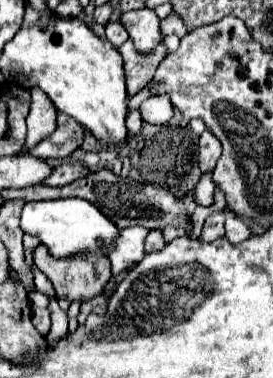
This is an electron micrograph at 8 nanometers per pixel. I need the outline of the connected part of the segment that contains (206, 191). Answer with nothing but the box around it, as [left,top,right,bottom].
[193,174,215,206]

